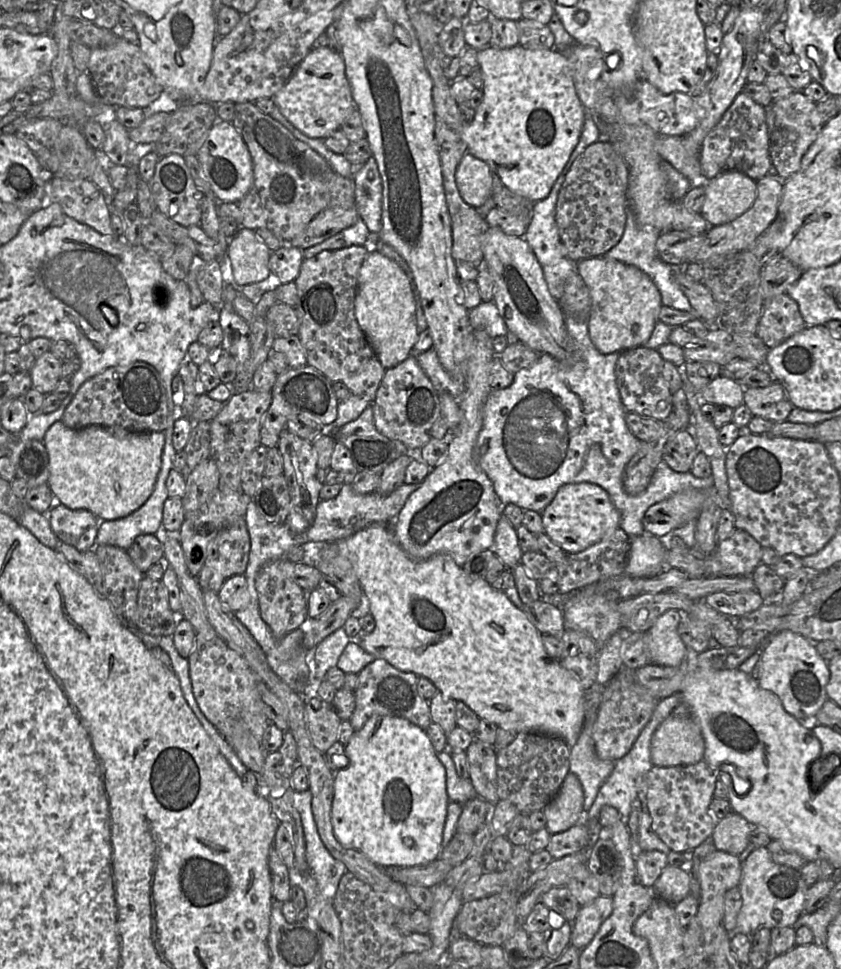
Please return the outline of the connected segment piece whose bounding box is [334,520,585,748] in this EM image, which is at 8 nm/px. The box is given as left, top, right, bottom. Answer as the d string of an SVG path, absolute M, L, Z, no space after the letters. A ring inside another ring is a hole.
M395 520L388 526L371 525L362 529L348 538L335 541L340 553L349 559L360 582L363 594L369 601L370 613L375 619L374 630L361 636L357 643L367 653L374 655L377 659L384 659L395 668L413 672L418 676L424 676L431 680L440 693L454 700L464 702L472 709L480 719L494 723L497 727L511 729L517 733L537 732L563 739L570 748L577 742L585 719L584 694L580 682L575 676L561 666L558 659L551 658L543 645L542 634L528 620L526 614L519 610L503 593L494 589L484 578L473 578L469 576L462 567L444 554L436 554L425 560L411 558L398 544L395 539Z

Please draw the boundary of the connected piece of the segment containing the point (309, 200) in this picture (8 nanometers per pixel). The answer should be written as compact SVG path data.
M253 102L235 104L233 126L239 131L252 157L254 182L247 194L238 202L243 218L243 228L252 230L268 229L283 241L291 241L329 203L329 182L335 171L319 153L306 143L298 140L286 127L261 112Z

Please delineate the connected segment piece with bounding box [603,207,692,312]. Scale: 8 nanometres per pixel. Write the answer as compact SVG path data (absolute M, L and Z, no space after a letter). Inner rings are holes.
M627 207L627 218L623 235L620 241L603 256L636 266L645 272L659 290L662 305L681 311L692 312L692 307L687 297L679 288L675 280L675 273L672 270L672 267L678 267L678 265L665 263L657 254L656 242L660 235L661 233L651 225L637 225L634 212Z

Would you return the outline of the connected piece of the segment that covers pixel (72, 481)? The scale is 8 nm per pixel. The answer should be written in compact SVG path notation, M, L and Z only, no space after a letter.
M57 421L47 430L43 443L49 456L50 475L47 484L53 495L69 509L85 509L98 520L108 521L133 514L148 500L161 468L165 436L163 432L131 432L99 425L71 429L62 421Z

